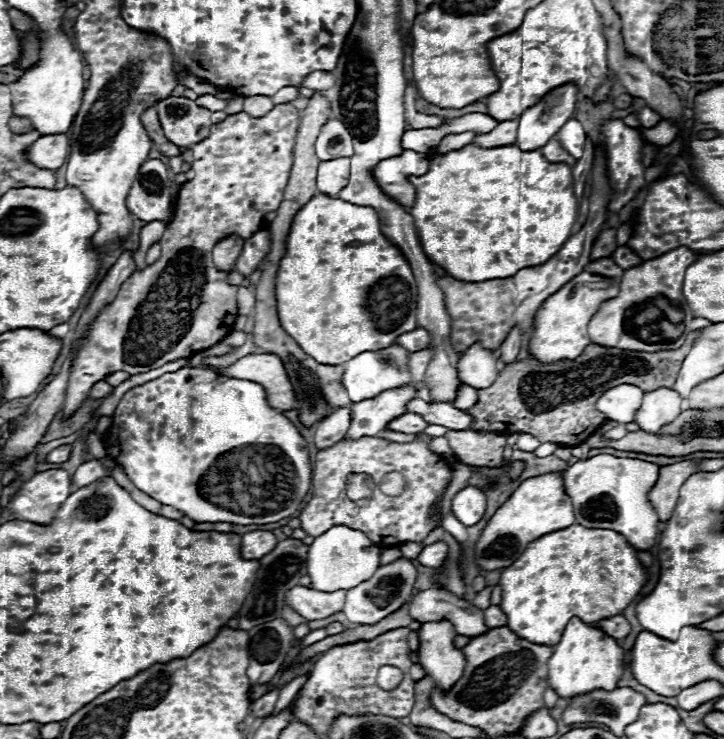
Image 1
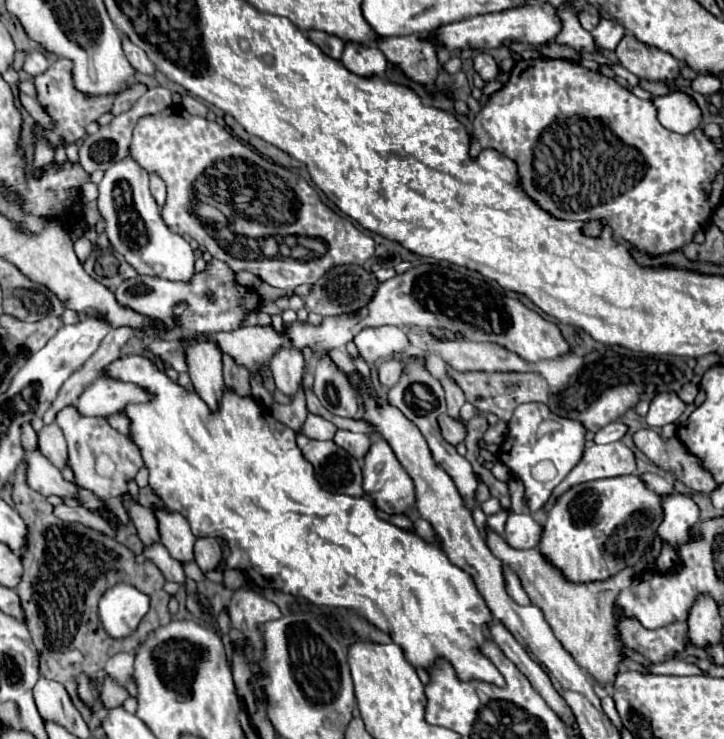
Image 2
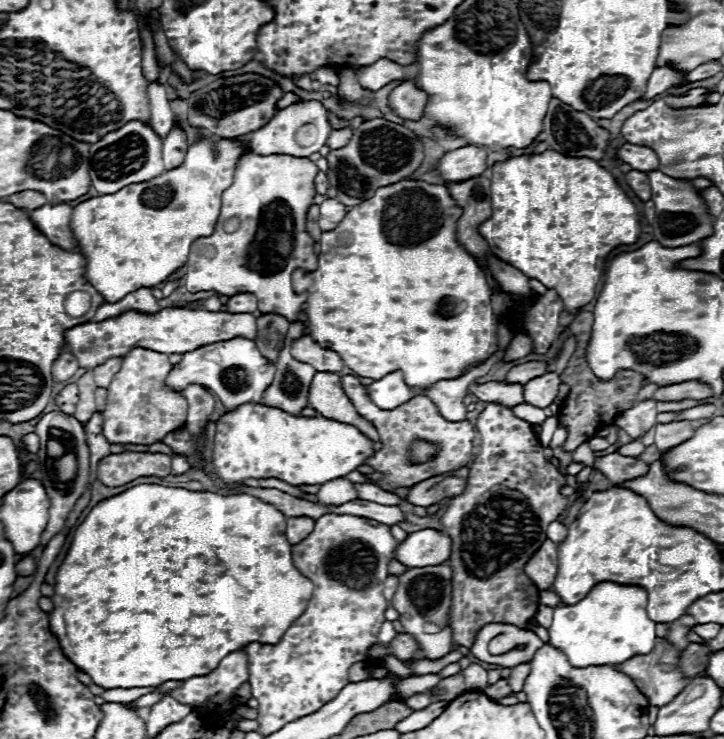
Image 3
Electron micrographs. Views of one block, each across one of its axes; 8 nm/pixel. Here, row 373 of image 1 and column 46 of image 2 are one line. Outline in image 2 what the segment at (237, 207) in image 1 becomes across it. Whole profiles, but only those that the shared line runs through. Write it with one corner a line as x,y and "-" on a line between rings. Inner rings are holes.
66,58
56,60
42,76
34,78
34,86
36,86
36,100
40,102
40,106
46,110
46,114
52,118
52,128
42,128
42,126
34,126
34,140
38,138
46,138
46,142
52,148
68,146
68,144
78,144
84,134
86,134
86,126
94,120
98,120
102,114
110,112
114,96
100,96
100,98
88,98
84,94
80,94
74,84
72,84
72,62

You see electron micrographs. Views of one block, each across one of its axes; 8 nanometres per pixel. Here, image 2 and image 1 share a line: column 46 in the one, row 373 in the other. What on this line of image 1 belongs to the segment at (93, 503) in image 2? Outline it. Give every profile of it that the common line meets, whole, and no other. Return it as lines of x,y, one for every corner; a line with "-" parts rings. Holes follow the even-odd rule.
474,344
472,348
468,348
468,352
460,354
458,376
460,380
464,380
464,384
476,390
488,388
496,380
494,354
480,348
480,344

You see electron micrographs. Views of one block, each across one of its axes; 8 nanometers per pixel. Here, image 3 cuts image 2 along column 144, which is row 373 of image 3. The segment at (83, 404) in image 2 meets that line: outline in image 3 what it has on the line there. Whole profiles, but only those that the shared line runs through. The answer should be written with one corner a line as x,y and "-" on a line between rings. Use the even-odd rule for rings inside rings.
400,370
390,372
382,380
374,380
370,386
366,386
366,392
368,392
370,400
382,410
398,408
400,404
404,404
412,398
412,388
404,382

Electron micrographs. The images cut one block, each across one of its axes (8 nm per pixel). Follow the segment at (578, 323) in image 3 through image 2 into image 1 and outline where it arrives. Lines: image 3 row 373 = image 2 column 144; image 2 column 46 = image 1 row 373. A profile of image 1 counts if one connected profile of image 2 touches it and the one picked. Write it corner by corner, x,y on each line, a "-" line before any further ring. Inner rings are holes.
700,330
688,334
686,342
678,350
660,352
636,352
590,344
574,360
558,360
544,364
536,358
524,358
504,368
490,388
478,390
478,404
466,412
476,416
472,430
476,432
526,432
536,436
540,442
554,442
562,446
578,446
592,432
596,432
608,418
596,410
596,400
618,384
634,384
644,392
660,386
674,386
680,366
690,352

